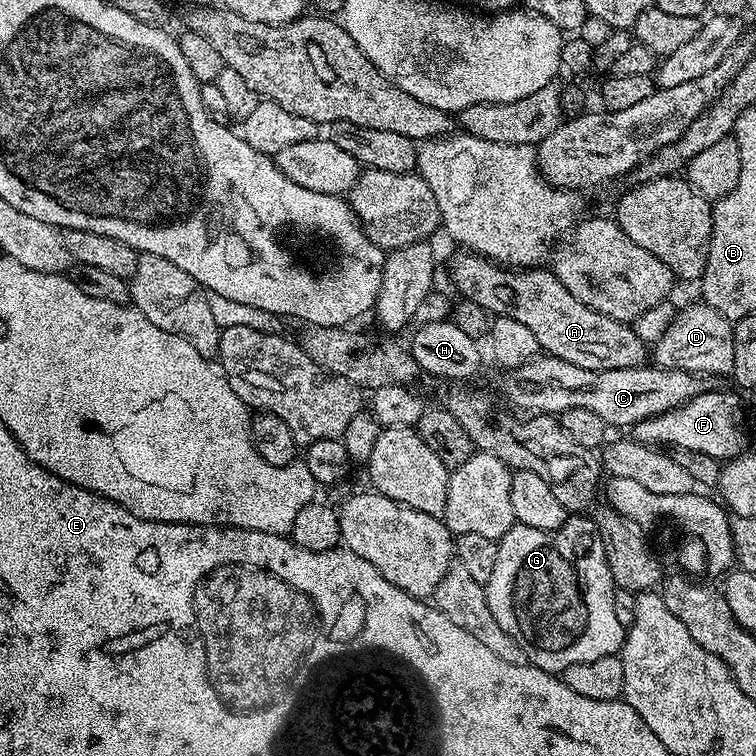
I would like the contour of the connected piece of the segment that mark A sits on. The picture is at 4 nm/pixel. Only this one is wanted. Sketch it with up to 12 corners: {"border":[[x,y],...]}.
{"border":[[457,251],[463,299],[534,330],[582,370],[639,368],[635,327],[578,302],[543,267]]}

